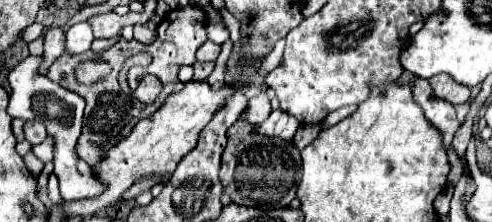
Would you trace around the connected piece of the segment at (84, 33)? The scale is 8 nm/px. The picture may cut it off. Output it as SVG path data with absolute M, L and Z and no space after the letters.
M87 21L73 25L66 33L65 53L80 54L91 49L94 36Z

